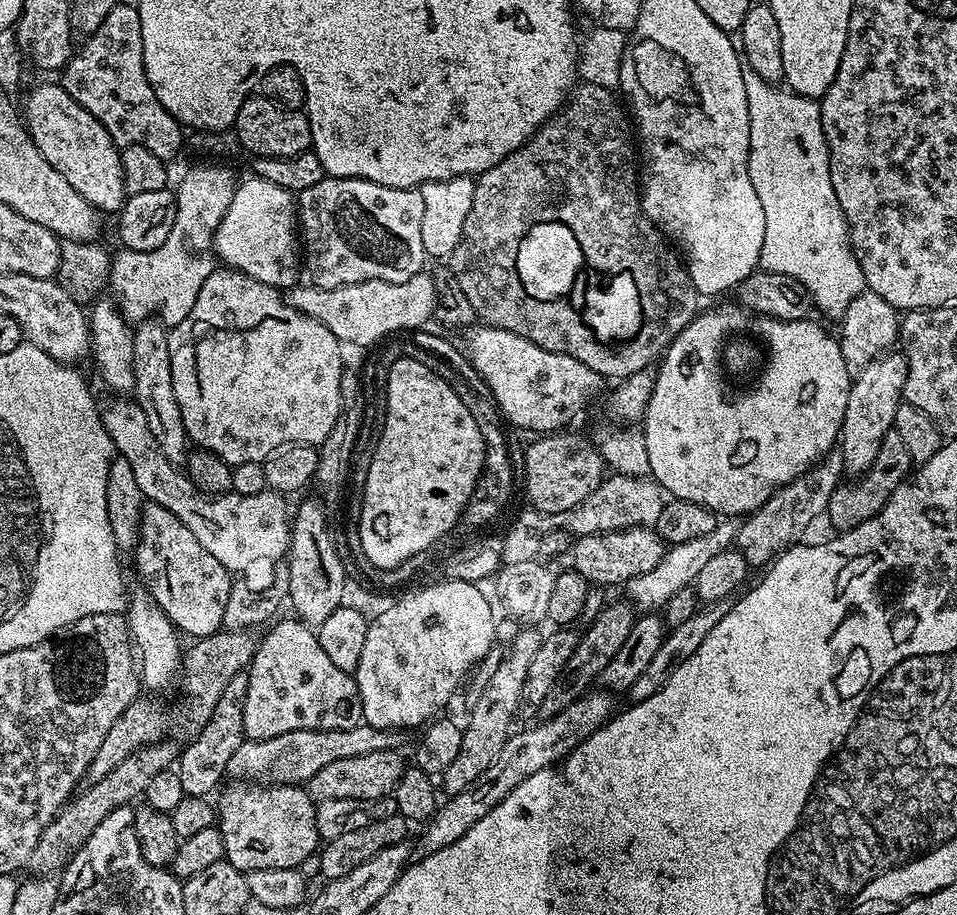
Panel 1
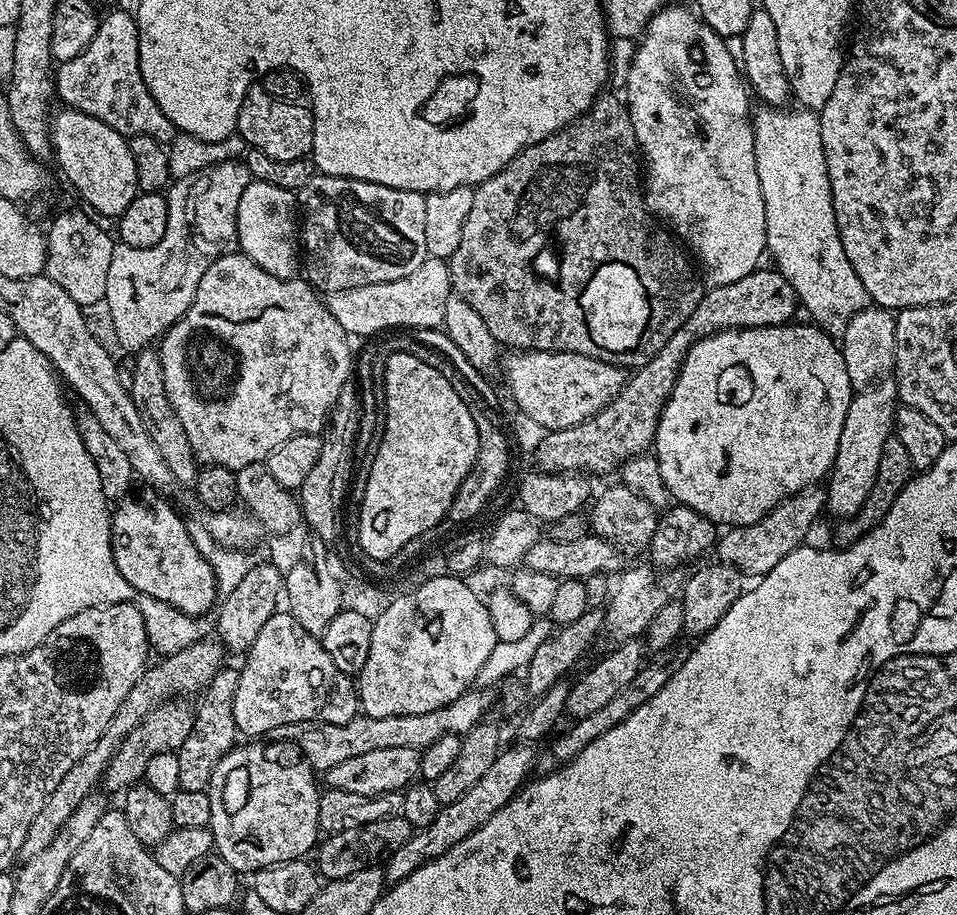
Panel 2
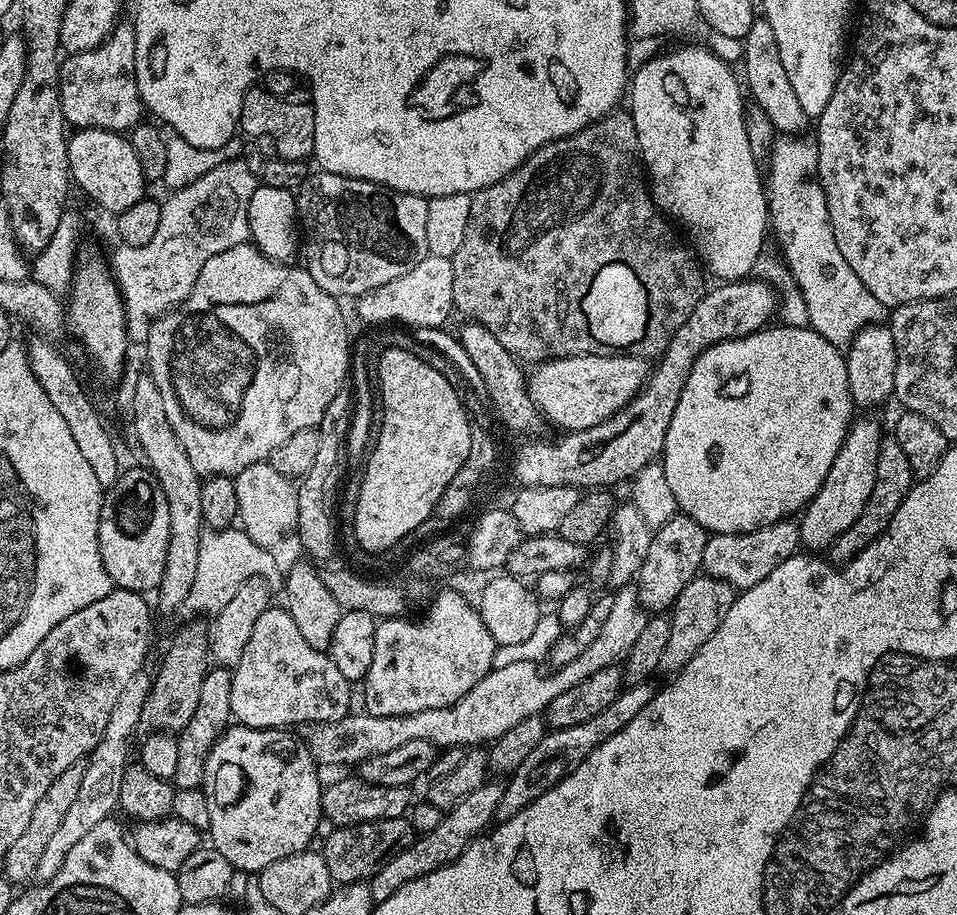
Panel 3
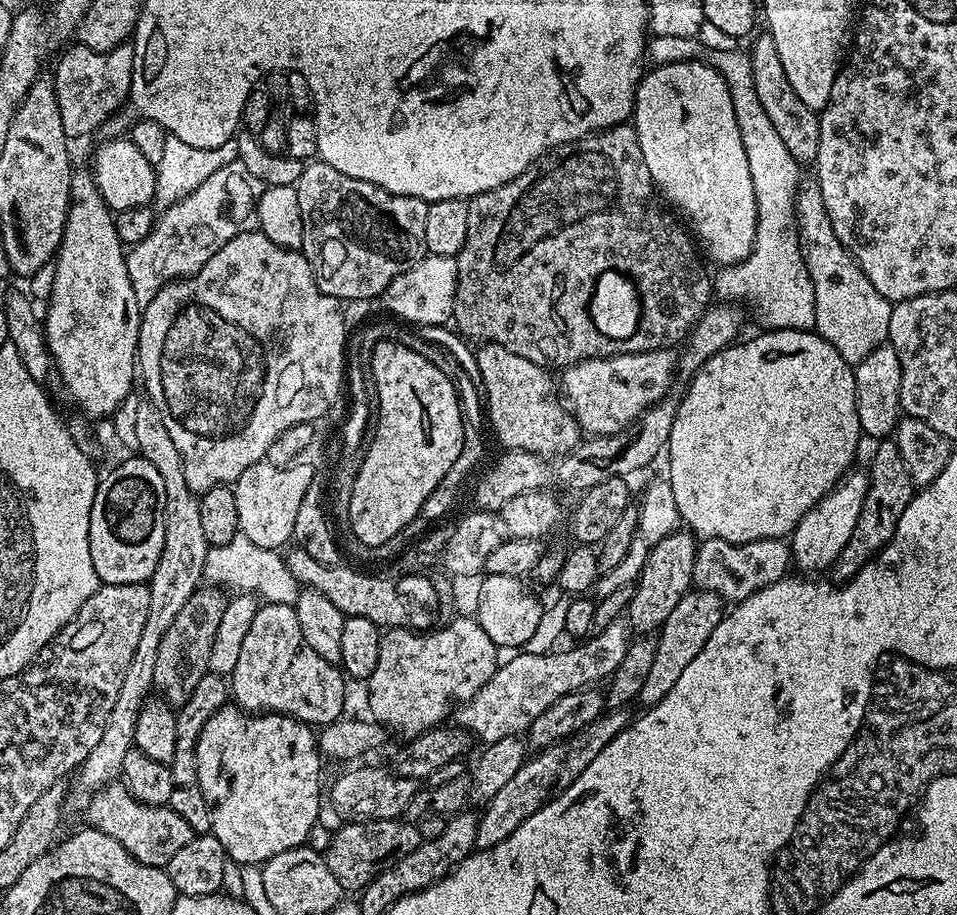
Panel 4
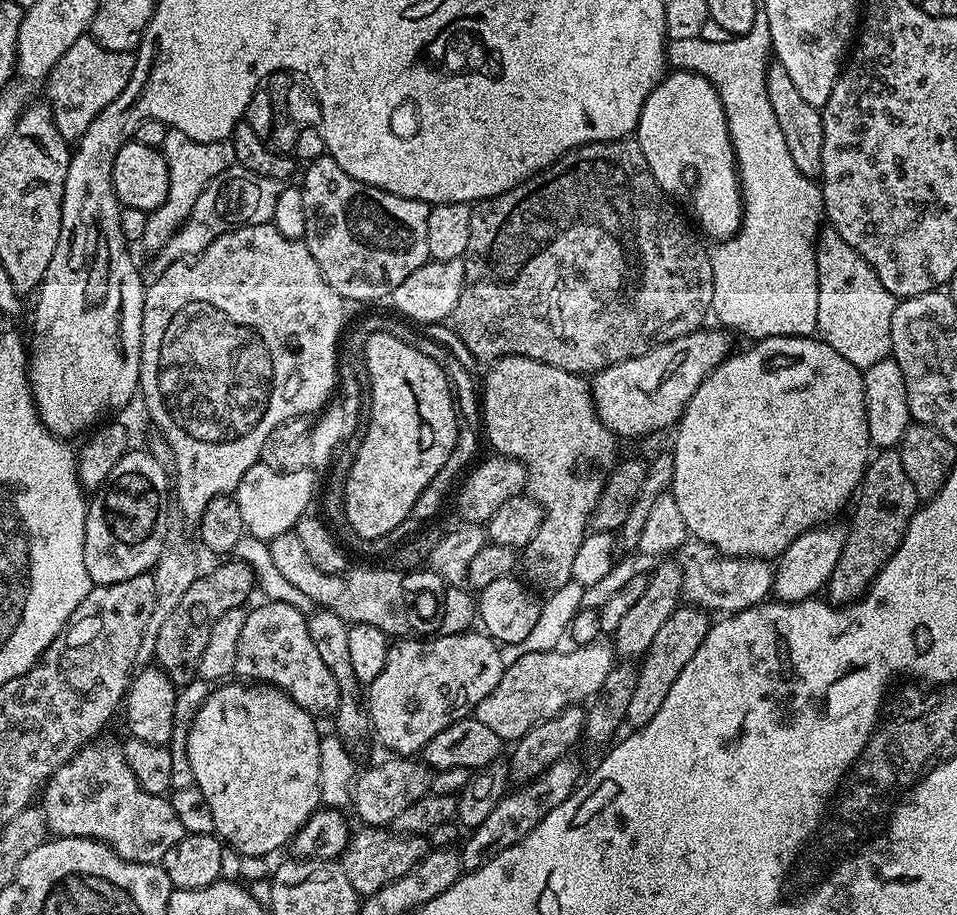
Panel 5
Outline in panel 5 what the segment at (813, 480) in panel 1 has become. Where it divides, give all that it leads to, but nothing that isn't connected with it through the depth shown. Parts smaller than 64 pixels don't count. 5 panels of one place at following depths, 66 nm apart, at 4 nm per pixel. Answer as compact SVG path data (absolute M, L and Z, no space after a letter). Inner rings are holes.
M707 546L697 549L682 564L683 599L689 605L702 608L709 614L731 614L765 603L769 599L774 568L767 559L758 556L725 556L716 548Z

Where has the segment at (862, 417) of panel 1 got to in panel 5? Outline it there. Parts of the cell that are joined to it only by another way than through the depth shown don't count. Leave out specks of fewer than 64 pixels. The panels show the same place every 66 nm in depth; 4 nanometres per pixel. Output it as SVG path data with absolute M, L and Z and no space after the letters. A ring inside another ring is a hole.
M825 522L817 527L804 532L786 550L780 553L778 563L772 574L771 595L777 601L785 604L793 604L799 600L811 600L817 595L816 592L825 587L834 574L834 566L838 566L838 558L842 555L842 546L848 541L848 529L840 522Z

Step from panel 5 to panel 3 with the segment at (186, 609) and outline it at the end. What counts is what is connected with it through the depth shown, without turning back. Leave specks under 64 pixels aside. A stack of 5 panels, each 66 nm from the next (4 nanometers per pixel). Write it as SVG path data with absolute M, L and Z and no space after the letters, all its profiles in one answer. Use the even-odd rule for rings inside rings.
M207 623L188 624L169 642L164 661L152 676L152 690L146 698L146 706L142 706L140 728L145 733L179 734L186 722L194 718L194 710L198 710L198 698L202 694L204 675L210 667L209 632Z

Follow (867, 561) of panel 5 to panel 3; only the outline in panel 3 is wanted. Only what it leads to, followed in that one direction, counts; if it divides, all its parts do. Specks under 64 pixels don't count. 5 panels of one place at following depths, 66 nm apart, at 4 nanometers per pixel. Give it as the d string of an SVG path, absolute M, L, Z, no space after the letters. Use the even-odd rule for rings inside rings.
M888 434L880 441L878 450L878 474L874 482L874 490L870 490L870 498L866 498L866 506L862 506L862 514L858 514L858 522L850 526L841 536L835 540L832 547L827 549L826 556L831 563L843 566L859 554L863 548L870 546L886 530L890 518L902 506L906 494L912 488L914 477L910 470L910 461L906 458L906 453L902 451L902 446L898 446L895 435Z

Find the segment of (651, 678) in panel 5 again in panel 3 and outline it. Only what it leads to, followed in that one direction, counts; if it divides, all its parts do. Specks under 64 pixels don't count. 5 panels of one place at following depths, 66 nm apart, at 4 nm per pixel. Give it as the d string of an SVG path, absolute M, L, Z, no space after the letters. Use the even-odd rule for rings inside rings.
M707 574L696 575L684 587L682 594L678 594L675 604L670 609L672 629L670 638L666 641L666 650L662 650L659 671L668 672L667 674L681 672L686 662L690 662L690 658L694 658L694 654L702 650L706 638L710 638L714 630L718 630L722 618L726 618L730 606L734 606L737 595L737 589L730 587L724 580Z

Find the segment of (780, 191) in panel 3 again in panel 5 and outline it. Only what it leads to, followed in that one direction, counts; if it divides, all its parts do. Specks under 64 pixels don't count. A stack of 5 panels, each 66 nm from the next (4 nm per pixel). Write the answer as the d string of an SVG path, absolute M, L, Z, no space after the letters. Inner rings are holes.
M831 226L825 227L819 233L816 242L816 261L818 262L816 332L819 339L826 341L831 348L838 350L838 354L842 354L842 358L846 358L846 362L850 362L861 370L874 366L874 362L889 359L892 351L890 318L894 318L894 310L898 303L897 297L892 296L890 290L886 290L886 286L882 286L882 282L878 282L878 274L874 274L874 270L866 262L866 258L862 258L862 254L858 254L858 250L846 246L846 242L842 242L842 234L838 234L838 230L834 230Z

